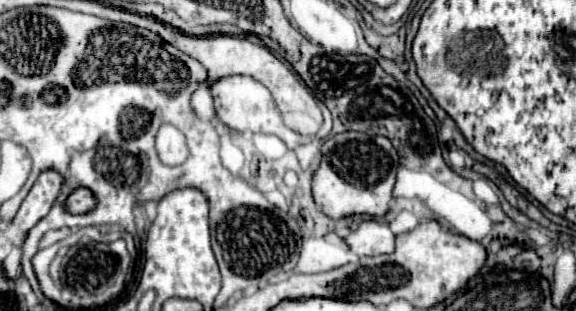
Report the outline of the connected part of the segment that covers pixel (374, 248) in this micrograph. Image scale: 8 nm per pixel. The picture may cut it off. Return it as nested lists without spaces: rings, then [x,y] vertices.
[[[377,221],[359,223],[359,227],[349,229],[349,233],[343,237],[343,241],[359,257],[363,257],[363,255],[375,257],[375,255],[391,253],[395,249],[395,235],[391,233],[389,225],[377,223]]]

